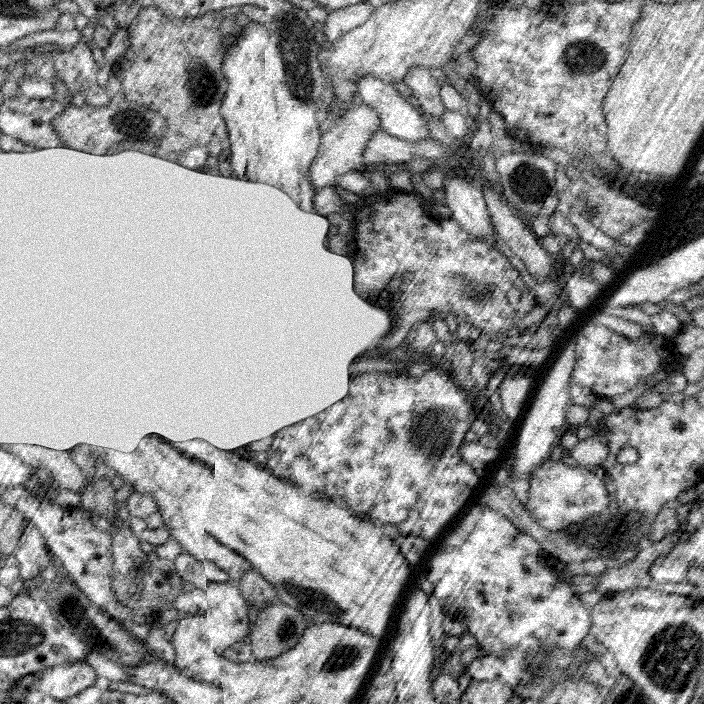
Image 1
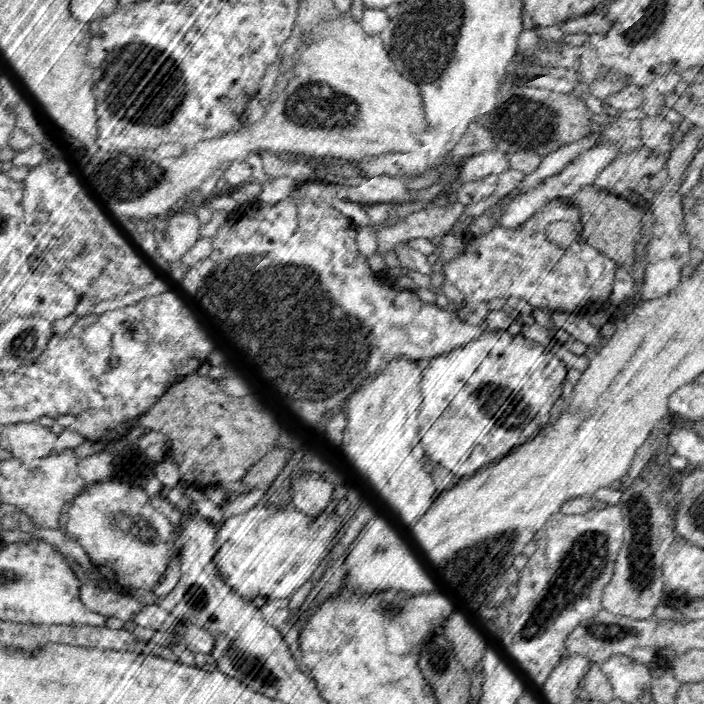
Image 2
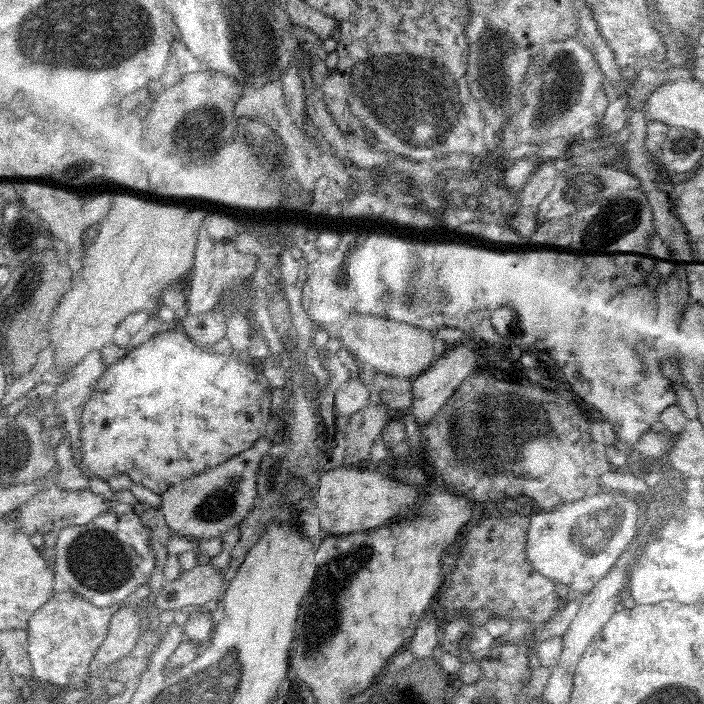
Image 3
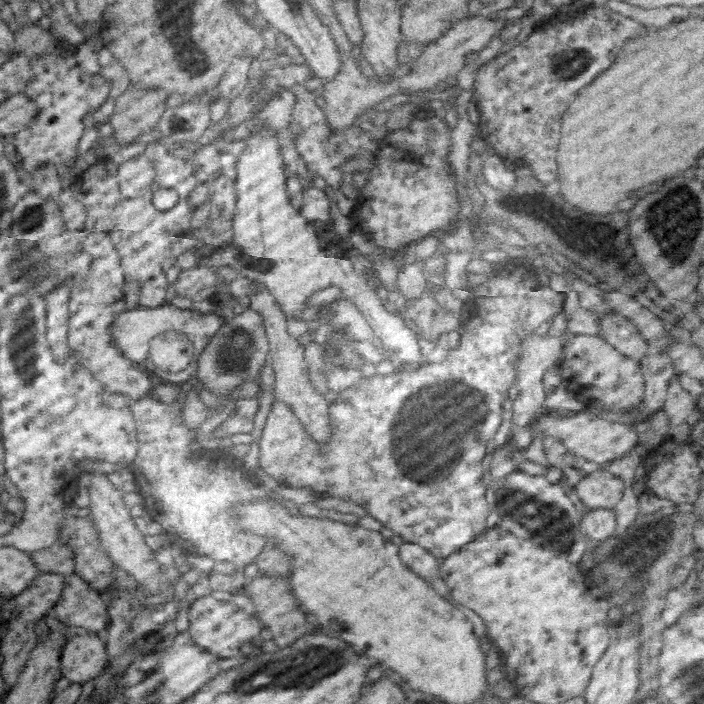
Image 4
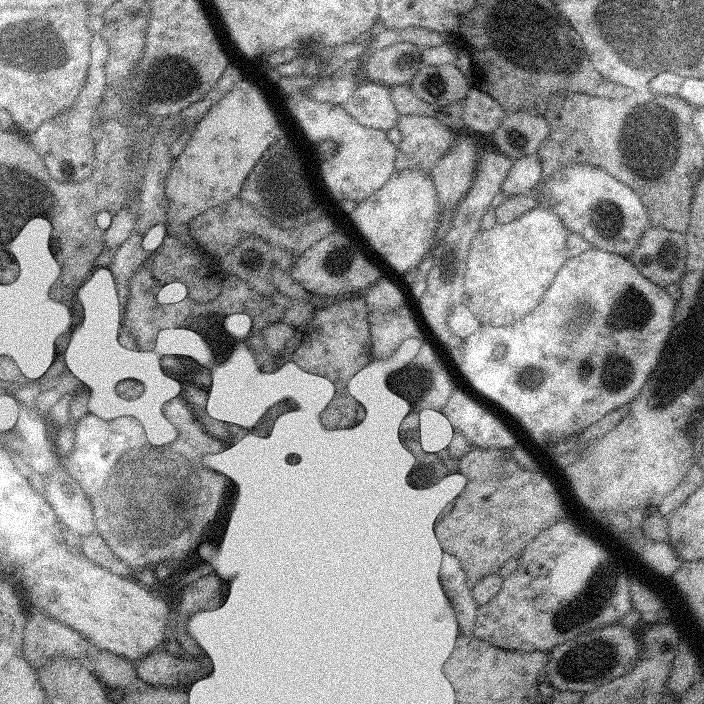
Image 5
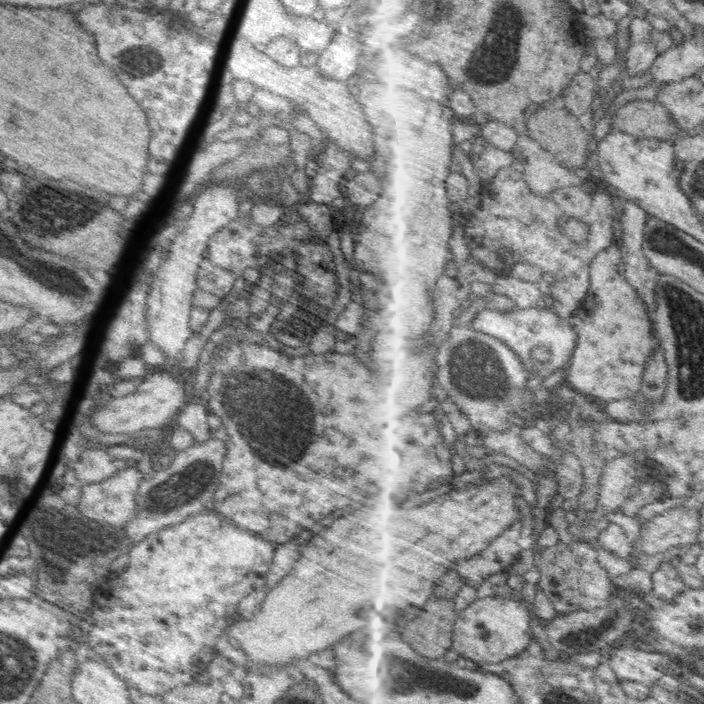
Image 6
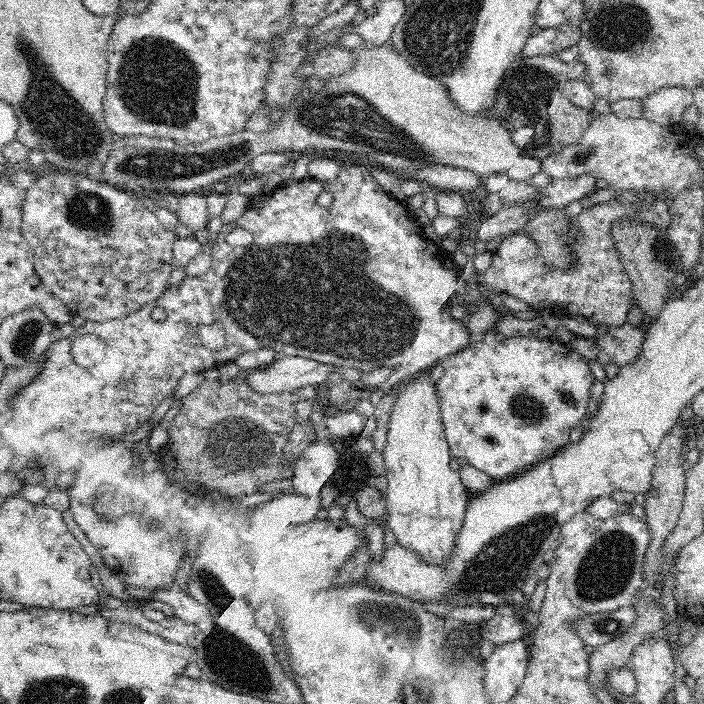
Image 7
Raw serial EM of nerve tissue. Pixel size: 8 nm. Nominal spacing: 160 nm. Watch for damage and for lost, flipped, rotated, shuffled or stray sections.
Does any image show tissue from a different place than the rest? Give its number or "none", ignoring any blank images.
5

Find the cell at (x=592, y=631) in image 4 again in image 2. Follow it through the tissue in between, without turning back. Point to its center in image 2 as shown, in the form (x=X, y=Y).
(x=270, y=556)

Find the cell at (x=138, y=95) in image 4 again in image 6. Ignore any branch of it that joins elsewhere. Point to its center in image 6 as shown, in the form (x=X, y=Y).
(x=558, y=132)

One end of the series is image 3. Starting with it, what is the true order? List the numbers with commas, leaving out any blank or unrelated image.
3, 7, 2, 1, 6, 4

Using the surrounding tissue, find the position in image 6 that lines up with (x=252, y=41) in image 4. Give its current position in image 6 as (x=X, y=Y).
(x=422, y=43)

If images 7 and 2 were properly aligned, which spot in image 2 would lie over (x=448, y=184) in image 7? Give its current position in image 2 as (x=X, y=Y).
(x=413, y=206)

